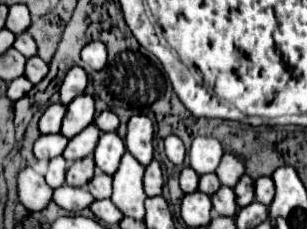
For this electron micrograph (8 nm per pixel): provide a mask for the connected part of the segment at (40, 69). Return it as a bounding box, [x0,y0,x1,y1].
[25,57,49,83]

